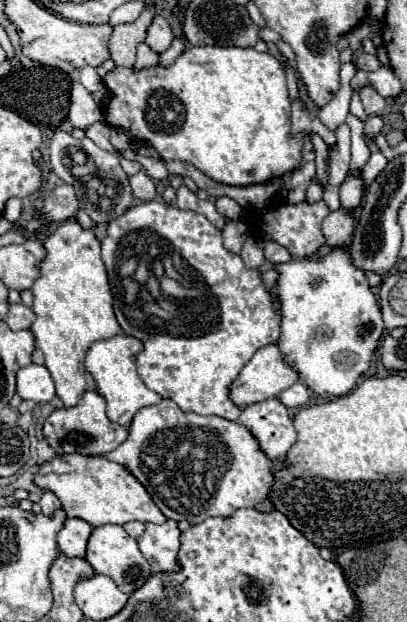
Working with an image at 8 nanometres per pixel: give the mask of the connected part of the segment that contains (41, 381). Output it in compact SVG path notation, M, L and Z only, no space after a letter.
M27 365L17 371L17 395L35 403L47 403L55 397L55 385L51 373L43 365Z

